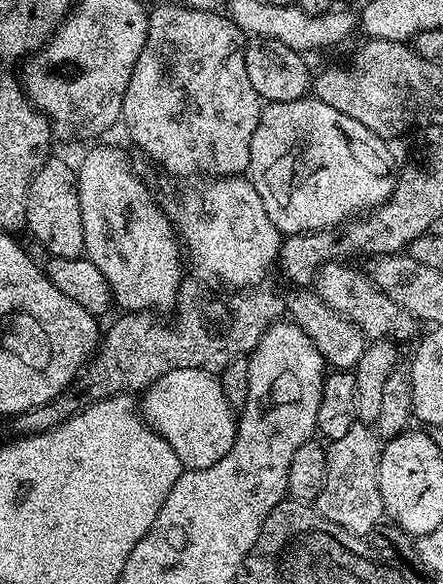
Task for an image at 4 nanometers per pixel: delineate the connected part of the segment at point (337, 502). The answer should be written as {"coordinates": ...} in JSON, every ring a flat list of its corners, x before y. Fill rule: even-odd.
{"coordinates":[[356,422,347,429,347,434,332,440,327,447,327,481,323,481,323,493,315,501,317,512,327,521,335,521,335,525,343,525,356,535,372,535,378,530,380,519,386,518,383,505,383,493,379,493,379,461,383,443,376,430,370,424]]}

